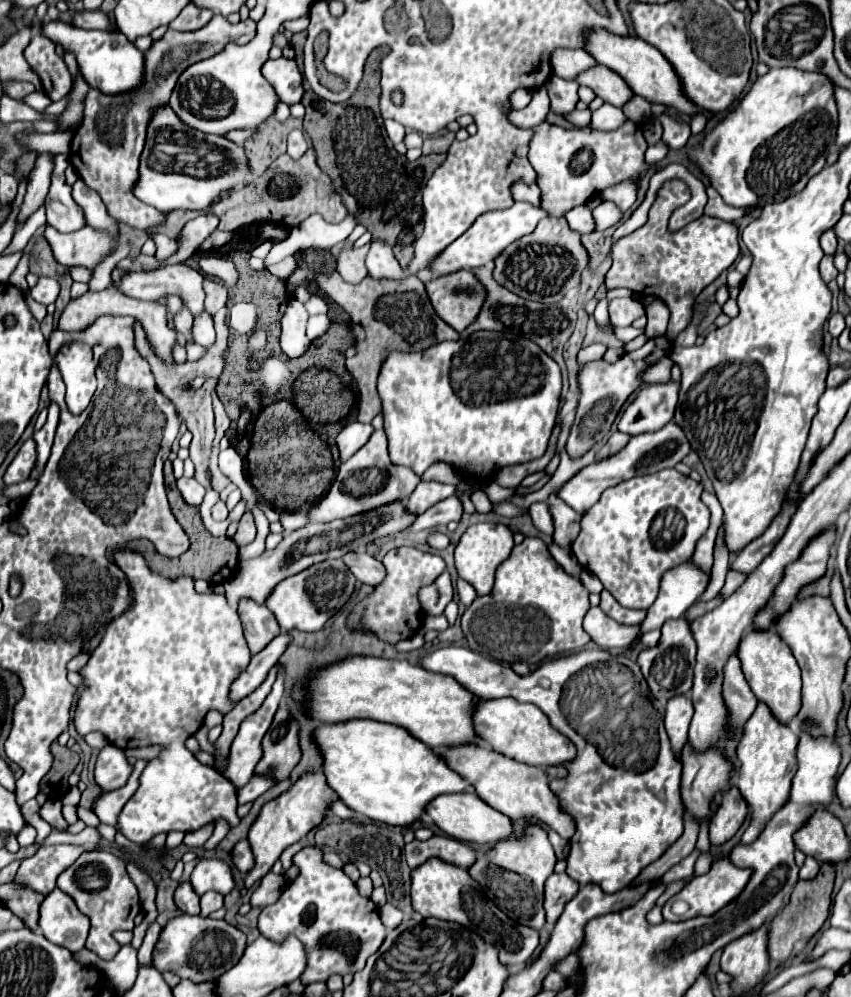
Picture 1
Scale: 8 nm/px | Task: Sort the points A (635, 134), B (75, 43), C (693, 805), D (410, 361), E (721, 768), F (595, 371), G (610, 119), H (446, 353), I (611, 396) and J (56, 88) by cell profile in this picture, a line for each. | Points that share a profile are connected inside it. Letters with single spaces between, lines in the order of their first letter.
A
B
C E
D H
F I
G
J

